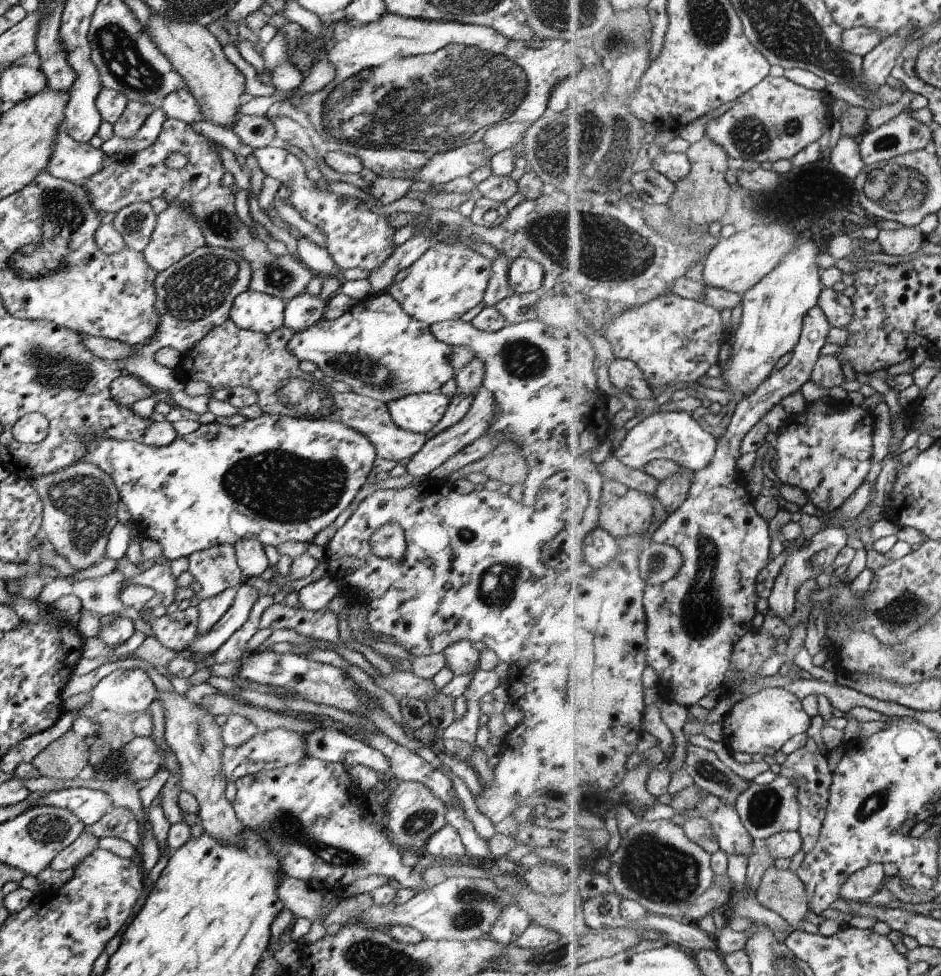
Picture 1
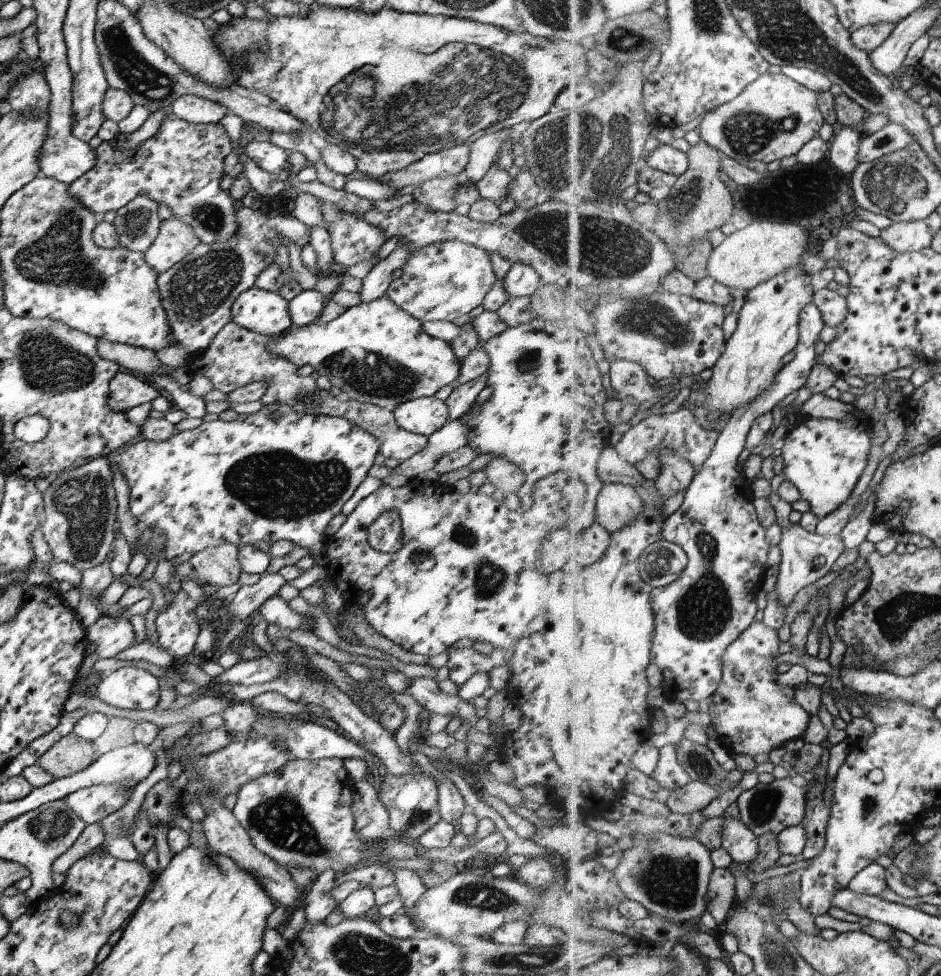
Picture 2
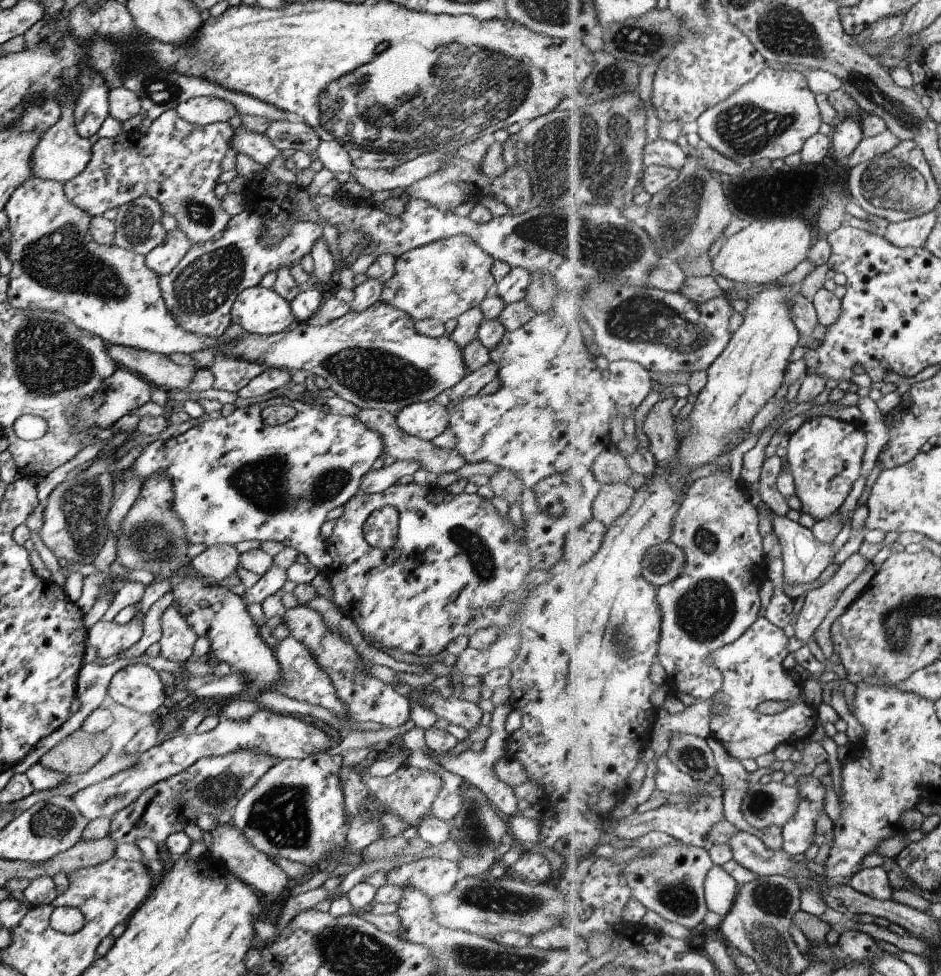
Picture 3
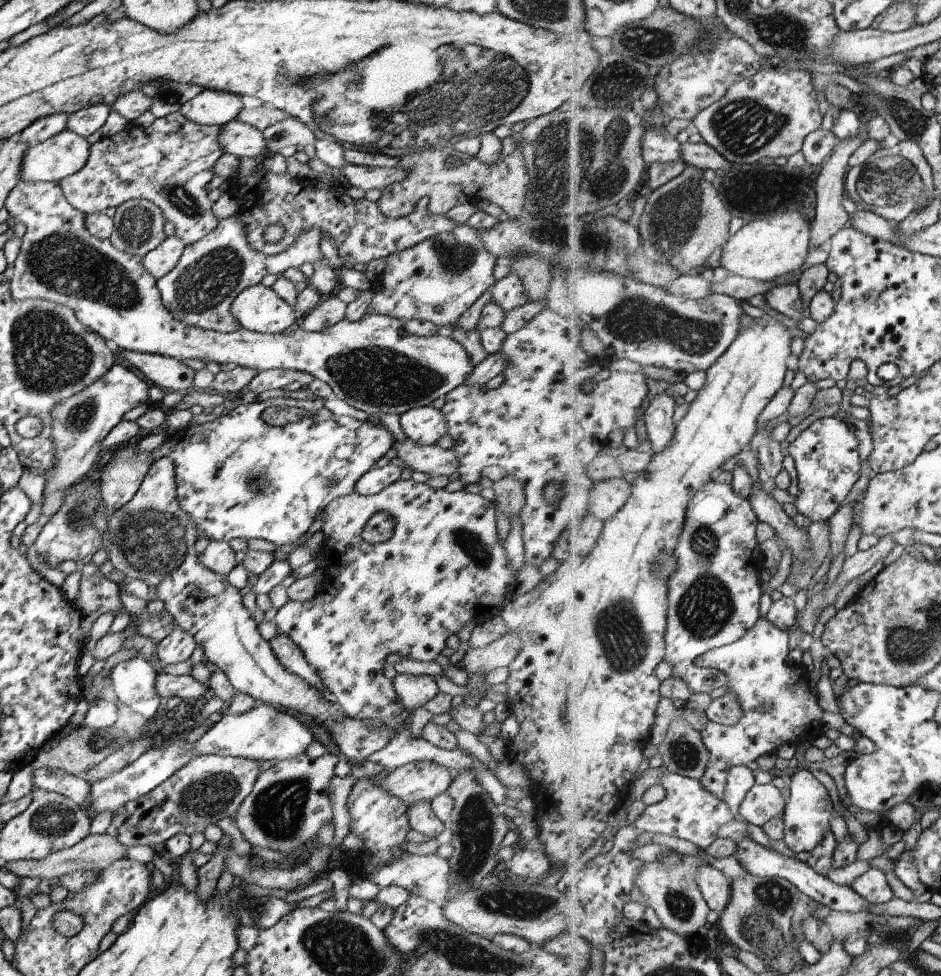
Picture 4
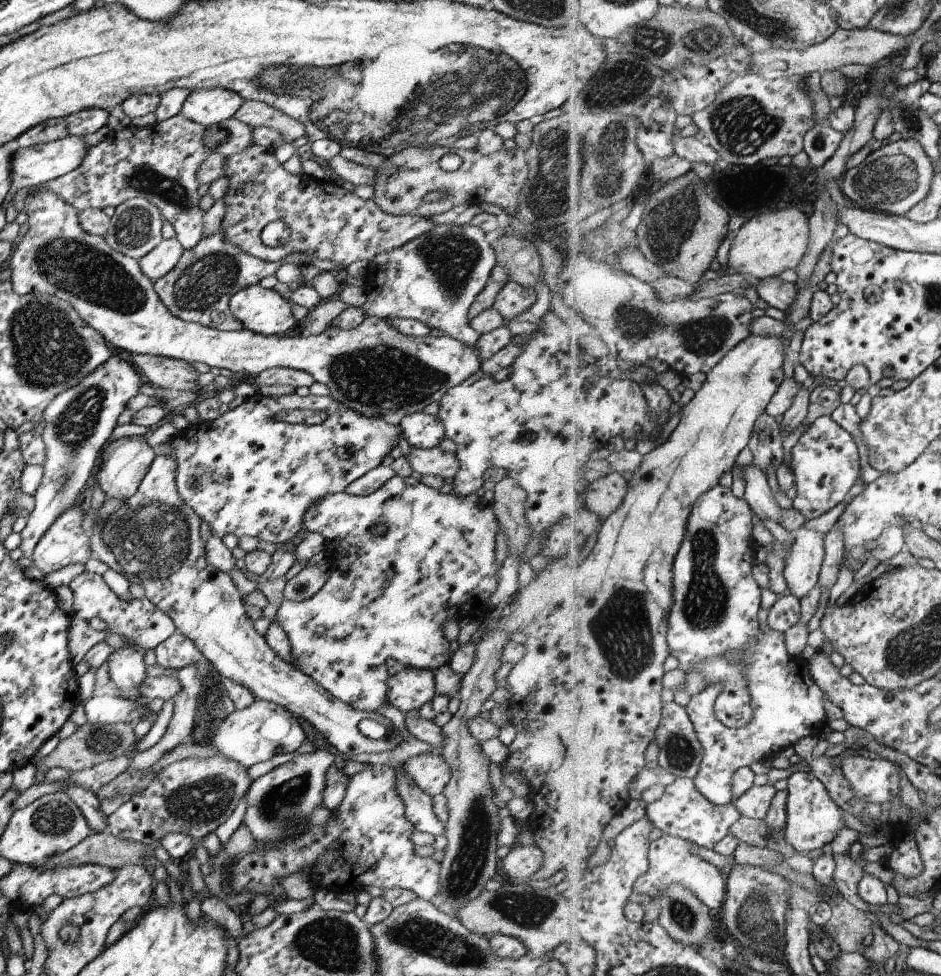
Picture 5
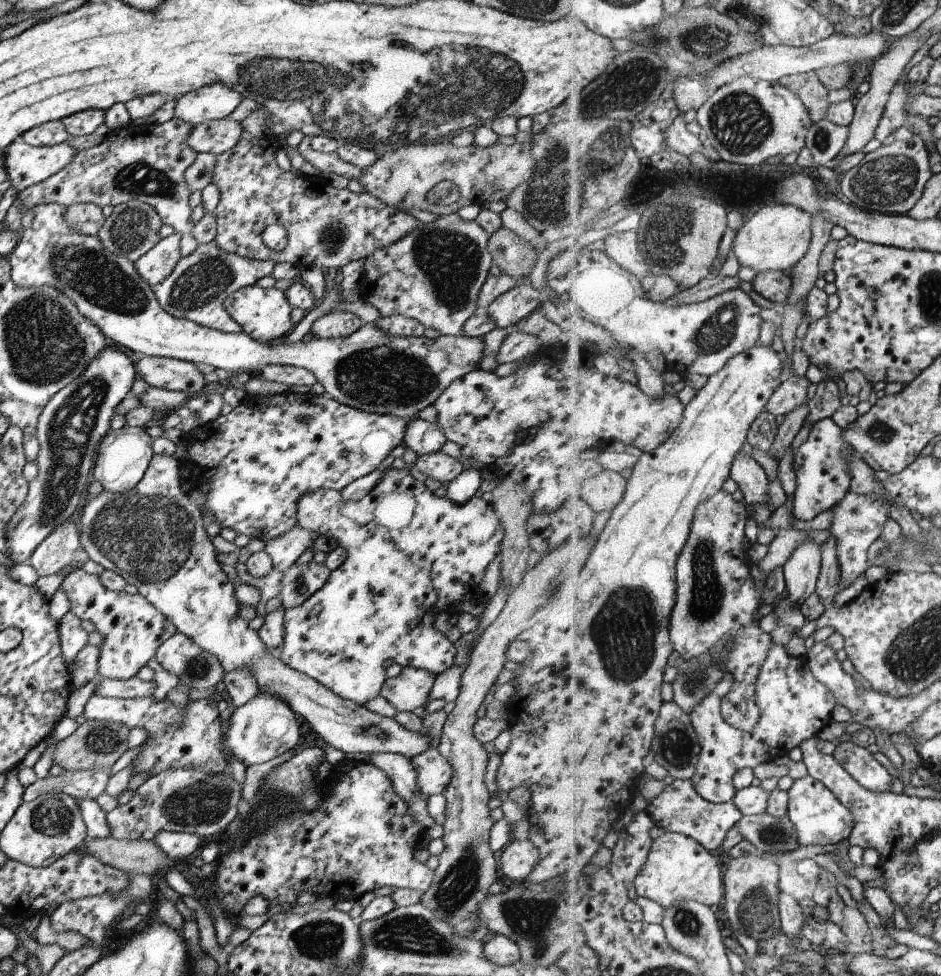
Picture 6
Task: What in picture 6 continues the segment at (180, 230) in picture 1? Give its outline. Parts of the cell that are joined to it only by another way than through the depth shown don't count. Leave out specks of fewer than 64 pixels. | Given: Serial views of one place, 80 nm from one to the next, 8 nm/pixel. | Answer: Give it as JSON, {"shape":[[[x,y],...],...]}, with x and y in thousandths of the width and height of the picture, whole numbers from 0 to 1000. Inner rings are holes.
{"shape":[[[184,239],[167,247],[153,261],[142,266],[141,273],[146,281],[160,295],[171,289],[184,277],[188,266],[191,265],[189,248],[191,240]]]}

